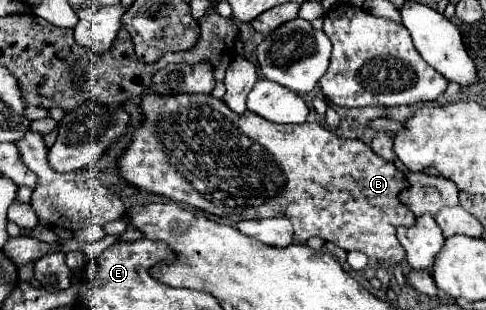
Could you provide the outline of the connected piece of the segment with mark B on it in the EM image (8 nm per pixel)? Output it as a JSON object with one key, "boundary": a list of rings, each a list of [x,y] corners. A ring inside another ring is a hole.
{"boundary":[[[179,93],[179,95],[143,95],[143,101],[141,101],[141,111],[143,111],[143,121],[141,125],[133,131],[133,137],[131,137],[131,143],[129,147],[121,153],[121,157],[117,159],[117,171],[119,171],[119,177],[139,189],[139,191],[149,191],[149,193],[155,193],[155,195],[161,195],[161,197],[167,197],[167,199],[173,199],[173,201],[179,201],[179,203],[185,203],[185,205],[191,205],[191,207],[199,207],[201,211],[205,213],[211,213],[211,215],[217,215],[217,217],[223,217],[223,219],[229,219],[233,223],[239,223],[239,221],[245,221],[245,219],[265,219],[265,217],[273,217],[273,215],[279,215],[279,213],[287,213],[293,221],[293,227],[295,227],[295,241],[297,243],[305,243],[309,237],[321,237],[323,241],[331,241],[335,243],[337,247],[345,249],[345,251],[361,251],[365,253],[367,257],[371,259],[377,259],[377,261],[387,261],[387,263],[401,263],[405,259],[405,253],[403,253],[403,247],[399,245],[397,241],[397,235],[395,235],[395,227],[399,225],[413,225],[415,221],[415,215],[411,213],[411,209],[407,209],[407,205],[403,205],[397,197],[399,197],[399,191],[403,189],[405,181],[403,181],[403,173],[389,161],[377,157],[369,145],[365,145],[361,139],[343,139],[331,131],[327,131],[325,127],[321,127],[319,123],[303,123],[303,125],[275,125],[271,121],[263,121],[263,117],[255,117],[255,113],[251,111],[245,111],[245,113],[235,113],[231,111],[221,99],[215,99],[213,95],[201,95],[201,93],[195,93],[195,95],[189,95],[189,93]]]}

